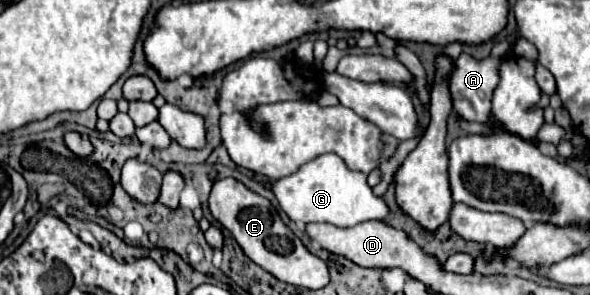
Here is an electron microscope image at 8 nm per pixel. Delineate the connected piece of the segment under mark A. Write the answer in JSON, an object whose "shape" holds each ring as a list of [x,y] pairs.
{"shape":[[[461,54],[453,64],[453,76],[449,76],[449,92],[453,96],[455,112],[465,120],[487,122],[491,118],[491,98],[499,84],[499,56],[487,56],[485,60],[475,60],[469,54]]]}

